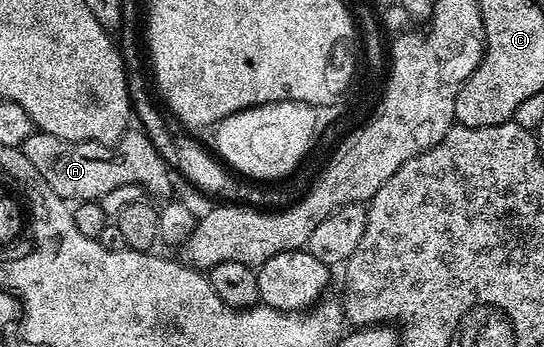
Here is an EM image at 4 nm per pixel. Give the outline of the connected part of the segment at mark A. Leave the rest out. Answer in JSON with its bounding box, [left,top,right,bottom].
[19,130,174,202]

